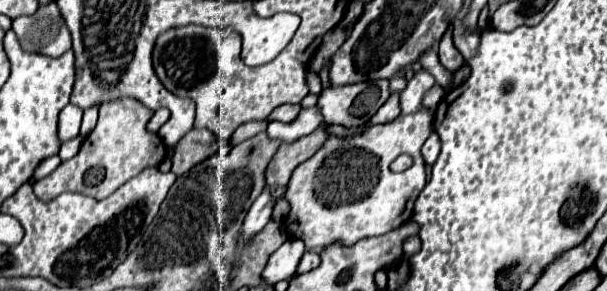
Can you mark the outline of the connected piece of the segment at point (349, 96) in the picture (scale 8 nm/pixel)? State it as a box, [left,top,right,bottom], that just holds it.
[318,80,390,128]

